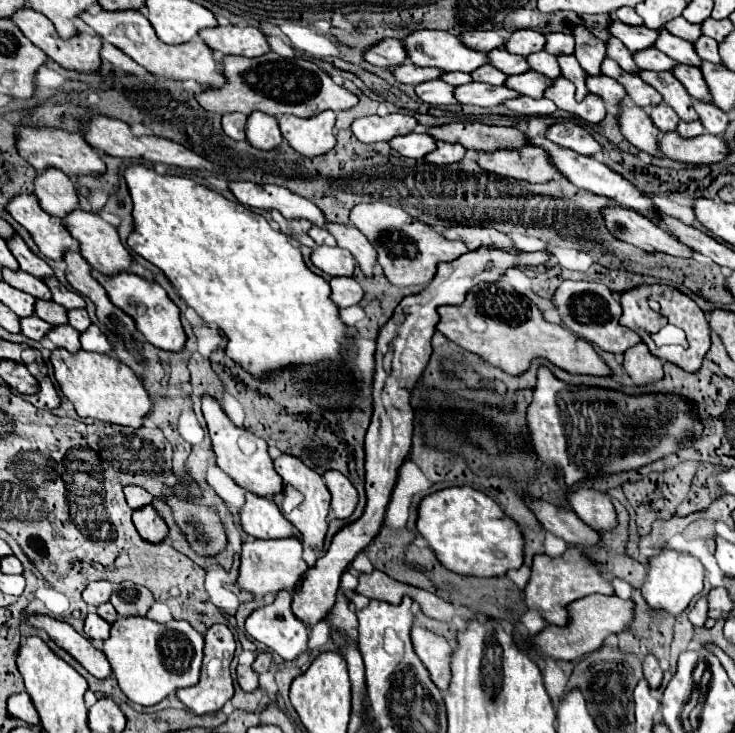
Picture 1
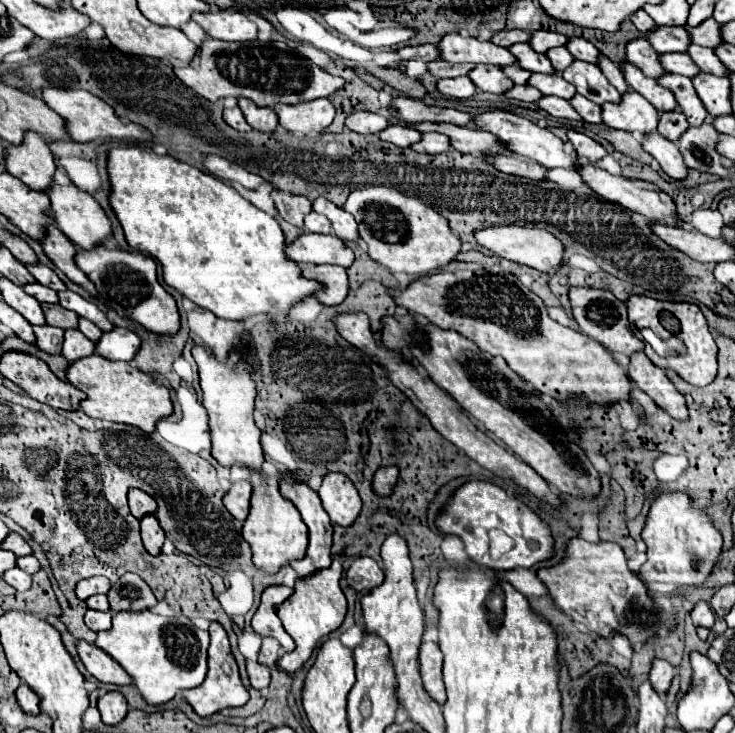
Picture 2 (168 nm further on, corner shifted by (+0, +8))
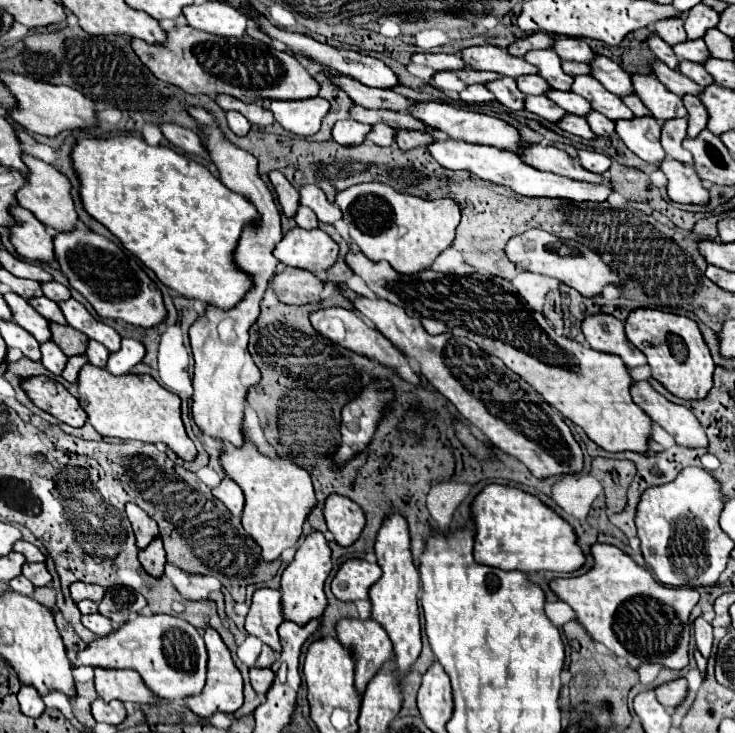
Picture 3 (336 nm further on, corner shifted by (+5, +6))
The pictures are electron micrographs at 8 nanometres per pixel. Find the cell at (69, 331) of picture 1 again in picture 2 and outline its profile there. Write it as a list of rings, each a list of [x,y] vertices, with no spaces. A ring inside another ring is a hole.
[[[65,330],[65,340],[63,340],[63,356],[73,362],[79,358],[85,358],[95,352],[95,344],[79,330]]]

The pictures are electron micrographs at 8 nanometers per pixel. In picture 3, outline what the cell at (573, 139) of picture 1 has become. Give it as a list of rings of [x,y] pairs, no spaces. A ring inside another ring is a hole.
[[[578,150],[578,158],[580,158],[580,164],[582,164],[586,170],[596,172],[596,174],[604,174],[604,172],[610,168],[610,158],[604,156],[604,154],[598,154],[598,152]]]

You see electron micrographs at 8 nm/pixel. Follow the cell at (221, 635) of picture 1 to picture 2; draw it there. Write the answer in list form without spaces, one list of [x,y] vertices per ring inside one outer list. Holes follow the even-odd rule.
[[[211,622],[209,634],[211,634],[211,646],[209,646],[209,658],[207,658],[207,662],[209,662],[207,678],[203,680],[201,686],[191,688],[191,690],[183,690],[183,698],[193,706],[193,710],[199,716],[211,716],[213,712],[219,712],[229,706],[243,706],[249,700],[249,692],[241,684],[225,628],[219,622]]]

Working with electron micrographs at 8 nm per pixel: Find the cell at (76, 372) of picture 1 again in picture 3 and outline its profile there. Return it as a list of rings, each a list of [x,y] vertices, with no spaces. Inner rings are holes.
[[[90,362],[78,376],[78,392],[82,394],[80,406],[88,414],[88,422],[102,436],[114,436],[120,440],[140,440],[148,444],[166,444],[182,460],[194,460],[194,442],[186,436],[180,418],[180,398],[174,392],[162,388],[152,376],[122,374],[114,376],[106,368],[94,368]]]

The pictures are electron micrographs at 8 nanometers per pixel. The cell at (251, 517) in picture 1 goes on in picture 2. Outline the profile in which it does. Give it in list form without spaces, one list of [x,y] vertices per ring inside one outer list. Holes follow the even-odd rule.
[[[241,480],[241,482],[235,482],[231,486],[231,490],[225,494],[225,506],[227,510],[231,512],[231,516],[235,520],[245,520],[247,514],[249,514],[249,500],[251,500],[251,494],[253,494],[253,486],[247,482],[247,480]]]

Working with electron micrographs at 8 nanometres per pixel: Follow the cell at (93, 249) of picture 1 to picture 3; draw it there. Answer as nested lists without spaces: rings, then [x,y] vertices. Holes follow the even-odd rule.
[[[22,154],[22,160],[28,168],[28,174],[26,174],[26,184],[16,192],[16,200],[22,208],[30,210],[44,226],[56,230],[56,232],[68,232],[68,230],[74,230],[78,226],[78,216],[76,216],[76,210],[74,210],[74,202],[72,202],[72,196],[70,196],[70,182],[66,176],[62,176],[54,166],[34,158],[32,154]]]

